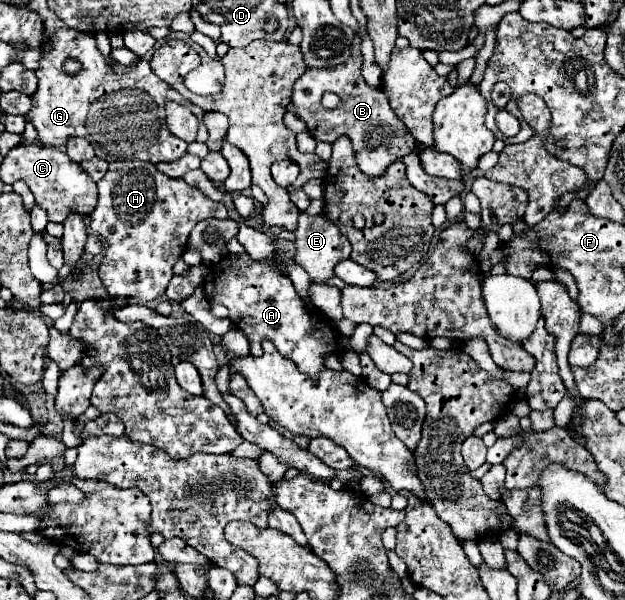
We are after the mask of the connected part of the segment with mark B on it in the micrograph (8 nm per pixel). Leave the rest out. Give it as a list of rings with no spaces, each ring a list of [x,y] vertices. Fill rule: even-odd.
[[[355,37],[353,53],[349,57],[347,65],[339,65],[335,69],[307,69],[295,81],[291,103],[293,103],[297,117],[305,121],[305,125],[315,141],[333,143],[339,135],[351,137],[353,149],[355,149],[355,161],[357,161],[359,169],[365,175],[375,177],[379,173],[385,173],[389,163],[397,161],[401,157],[401,153],[419,151],[419,149],[417,149],[417,141],[411,137],[411,133],[407,133],[407,127],[403,125],[403,121],[399,121],[399,117],[389,107],[385,93],[381,89],[369,87],[365,83],[365,79],[361,75],[359,45],[361,45],[361,37]],[[325,91],[333,91],[341,97],[341,103],[337,109],[325,109],[321,105],[321,95]],[[371,139],[375,143],[373,147],[369,145]]]

